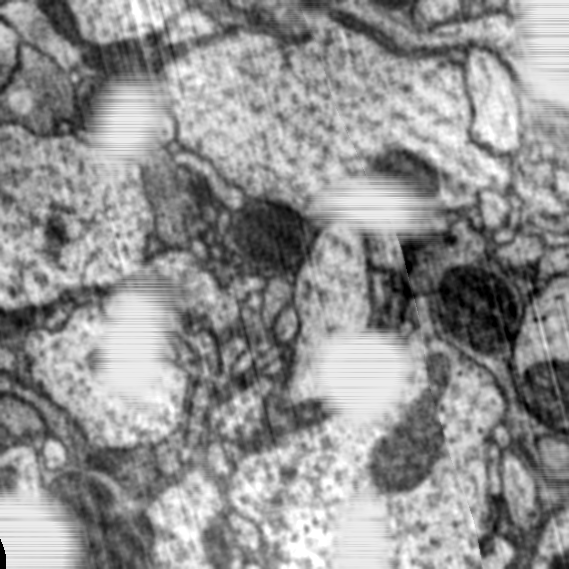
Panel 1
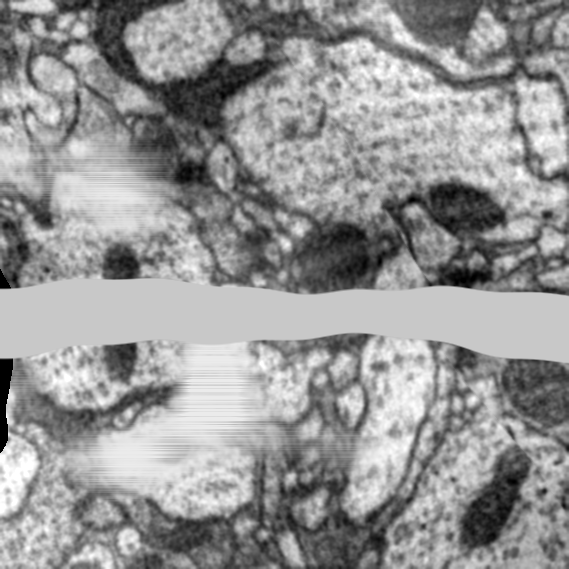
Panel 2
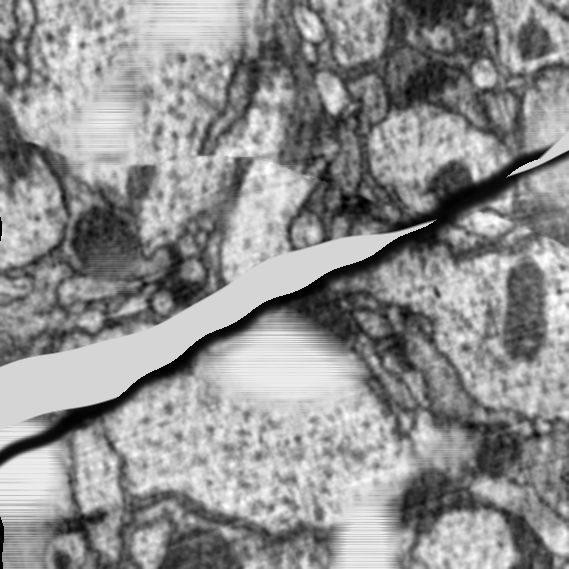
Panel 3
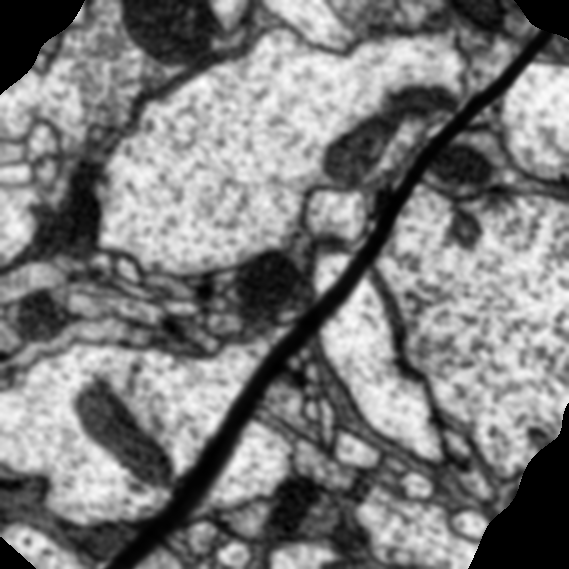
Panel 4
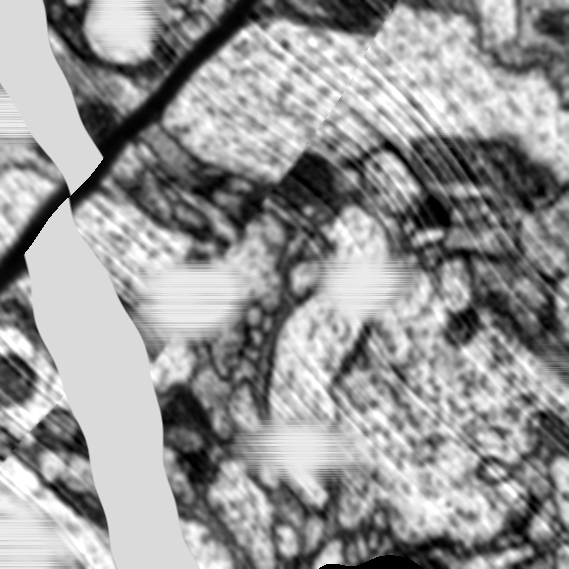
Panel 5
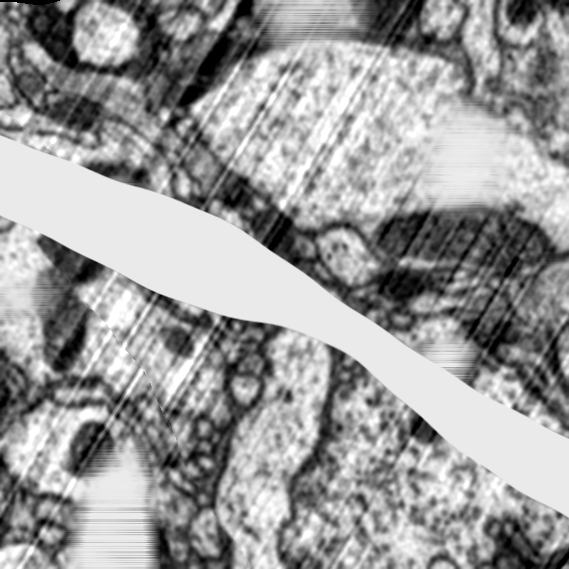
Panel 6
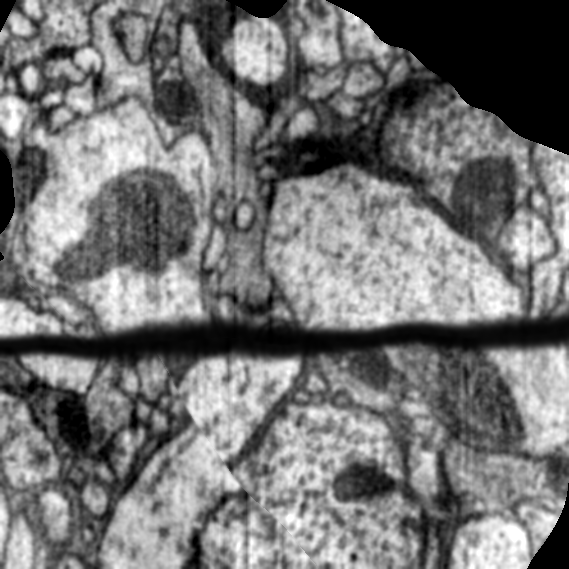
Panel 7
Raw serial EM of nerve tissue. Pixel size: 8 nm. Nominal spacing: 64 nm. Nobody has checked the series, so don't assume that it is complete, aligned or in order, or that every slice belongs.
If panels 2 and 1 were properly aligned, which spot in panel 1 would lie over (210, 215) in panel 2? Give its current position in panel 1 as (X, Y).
(149, 166)

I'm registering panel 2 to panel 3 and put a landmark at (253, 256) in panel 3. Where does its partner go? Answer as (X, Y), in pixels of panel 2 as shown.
(402, 376)

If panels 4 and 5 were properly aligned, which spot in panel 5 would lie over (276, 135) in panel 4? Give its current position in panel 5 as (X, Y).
(393, 89)

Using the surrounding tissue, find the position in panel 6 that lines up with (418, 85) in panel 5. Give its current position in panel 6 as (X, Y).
(396, 152)

